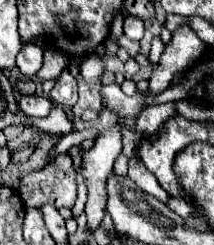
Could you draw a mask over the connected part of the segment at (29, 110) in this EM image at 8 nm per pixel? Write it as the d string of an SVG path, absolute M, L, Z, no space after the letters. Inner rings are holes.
M20 93L20 109L26 113L26 115L32 115L32 117L46 117L50 107L52 107L52 101L40 93L34 93L34 95L26 95L26 93Z

